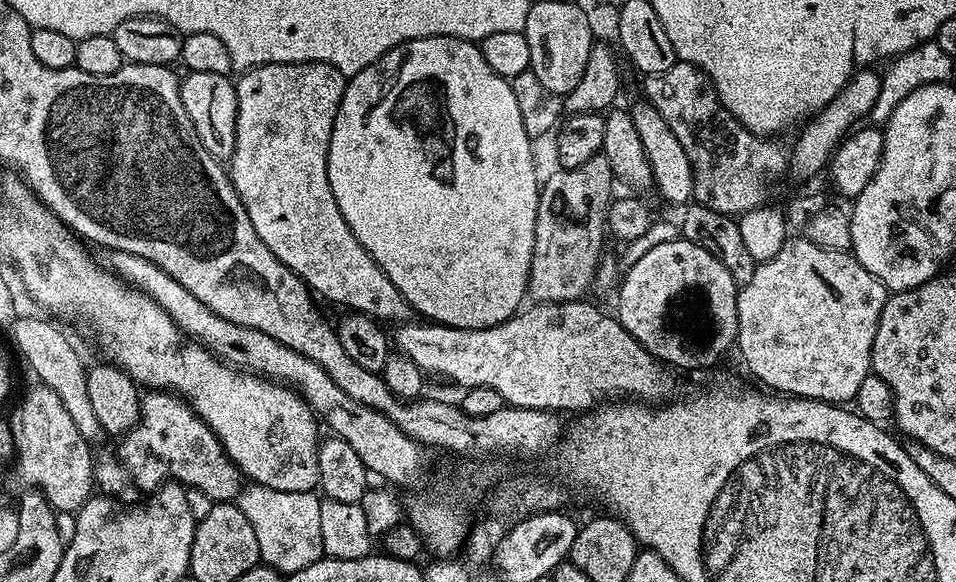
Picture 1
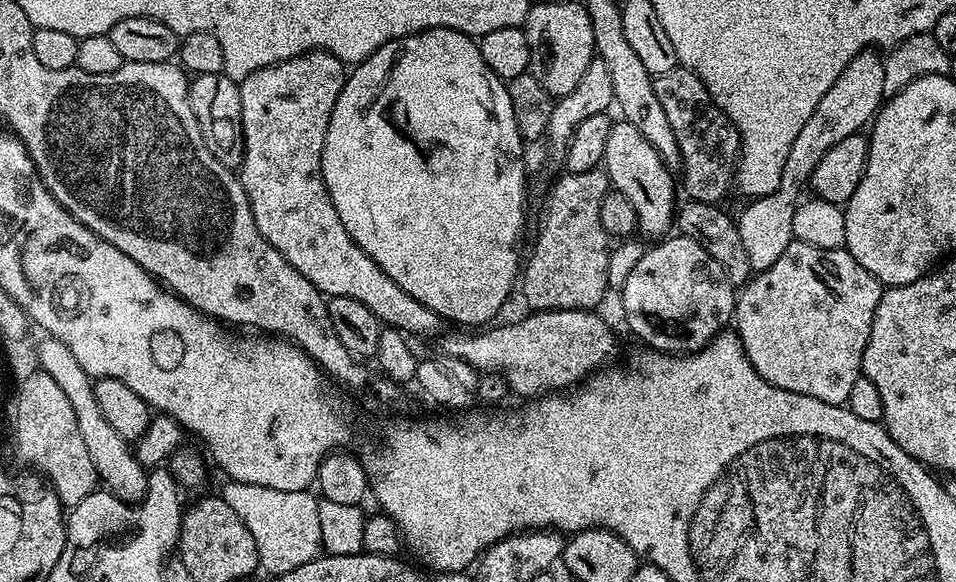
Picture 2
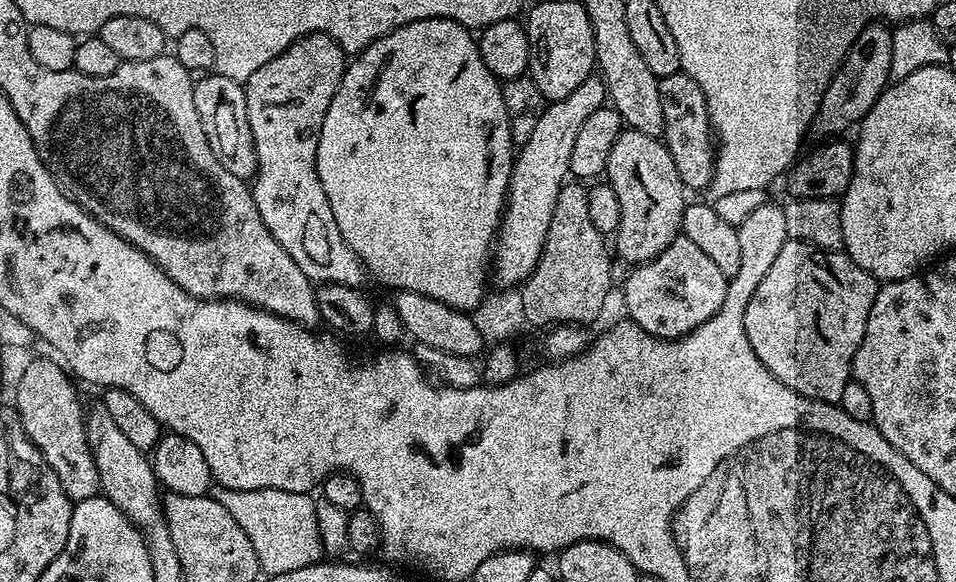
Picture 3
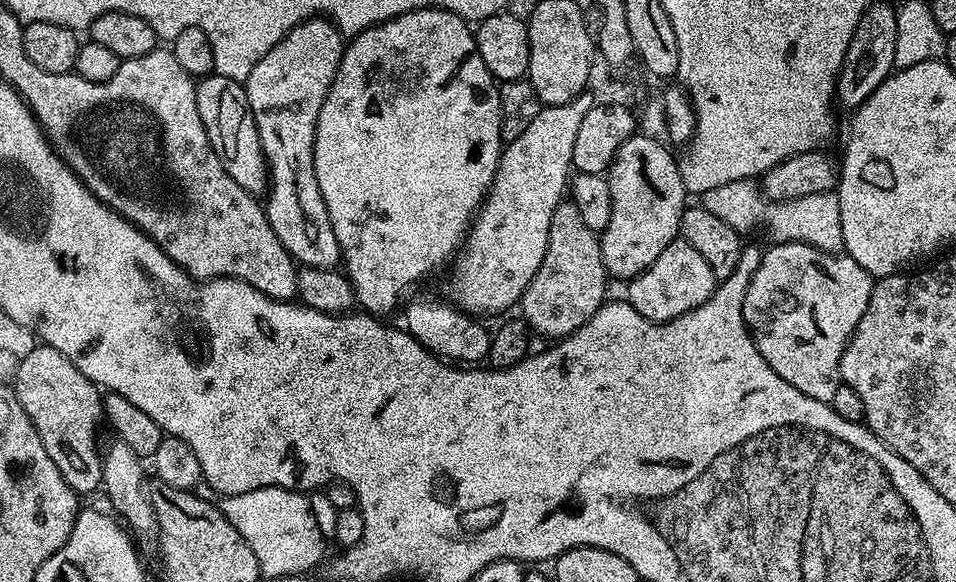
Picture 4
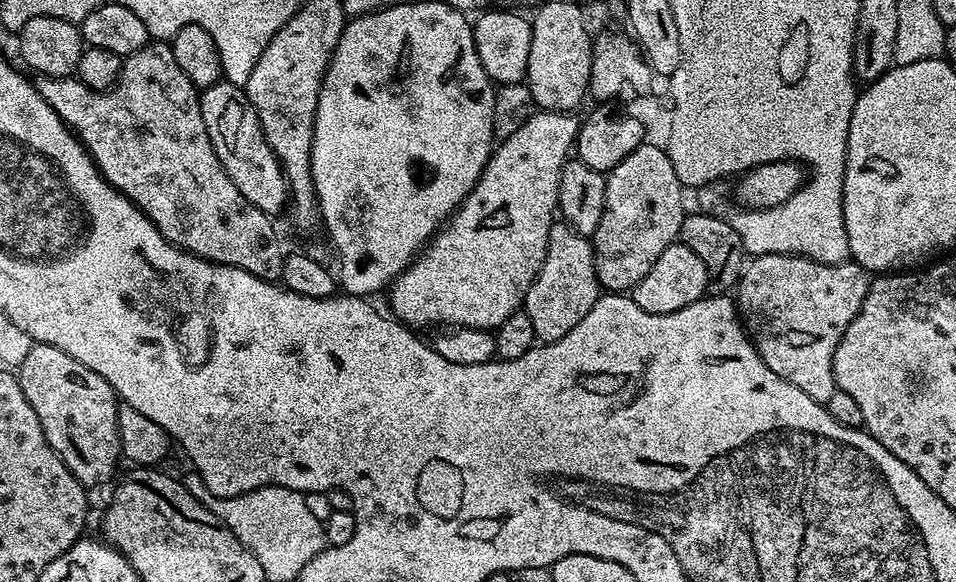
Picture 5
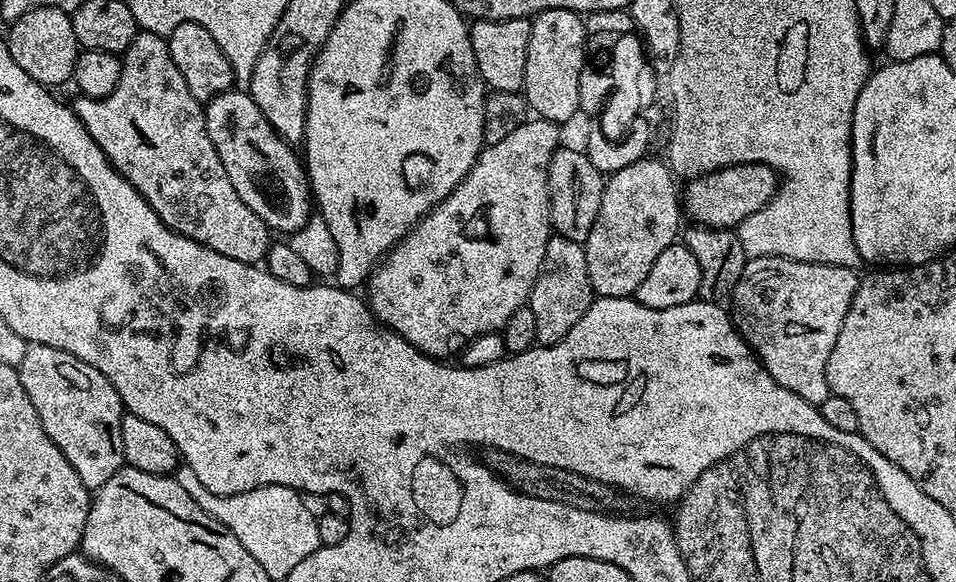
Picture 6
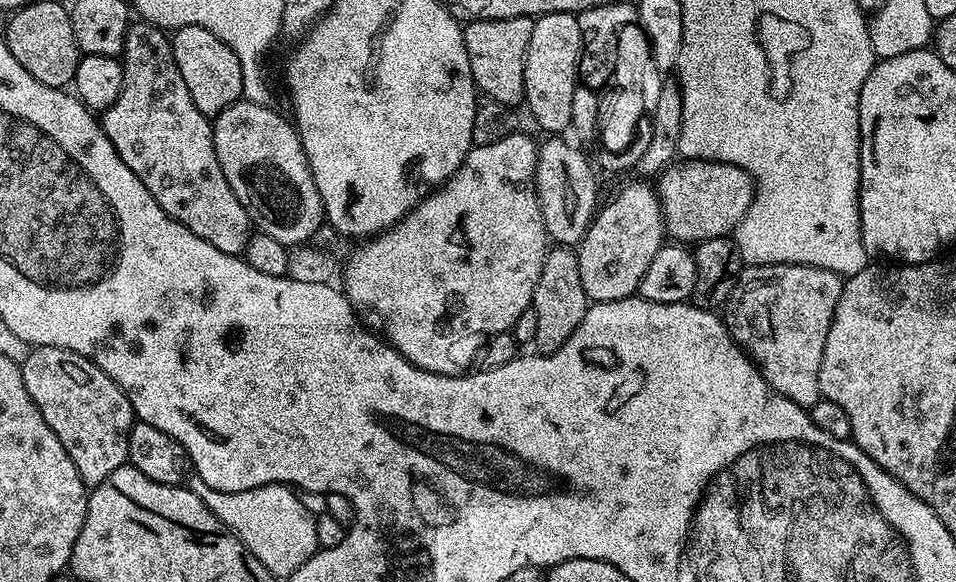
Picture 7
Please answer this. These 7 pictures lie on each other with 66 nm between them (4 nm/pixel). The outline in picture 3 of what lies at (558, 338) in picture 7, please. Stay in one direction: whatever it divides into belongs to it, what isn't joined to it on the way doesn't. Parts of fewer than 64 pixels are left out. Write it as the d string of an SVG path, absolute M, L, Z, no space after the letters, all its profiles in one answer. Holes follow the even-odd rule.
M568 182L560 189L558 202L554 202L554 214L550 218L550 230L546 234L546 246L540 255L538 266L528 275L528 279L519 285L522 296L525 318L529 325L537 324L540 330L548 330L553 326L570 324L588 326L591 320L600 316L604 303L608 300L608 291L612 288L612 260L610 248L604 245L605 233L594 226L590 218L588 205L588 188L580 182Z

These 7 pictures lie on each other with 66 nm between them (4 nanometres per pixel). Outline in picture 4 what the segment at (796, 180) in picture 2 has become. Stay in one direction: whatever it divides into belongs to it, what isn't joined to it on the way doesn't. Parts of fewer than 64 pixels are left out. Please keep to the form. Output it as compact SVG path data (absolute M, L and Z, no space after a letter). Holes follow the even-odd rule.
M869 3L862 14L858 26L854 30L854 38L850 38L850 46L846 50L846 58L840 67L840 77L836 80L835 99L847 110L855 110L882 86L886 77L891 76L894 62L894 46L898 42L898 22L896 8L888 4Z

